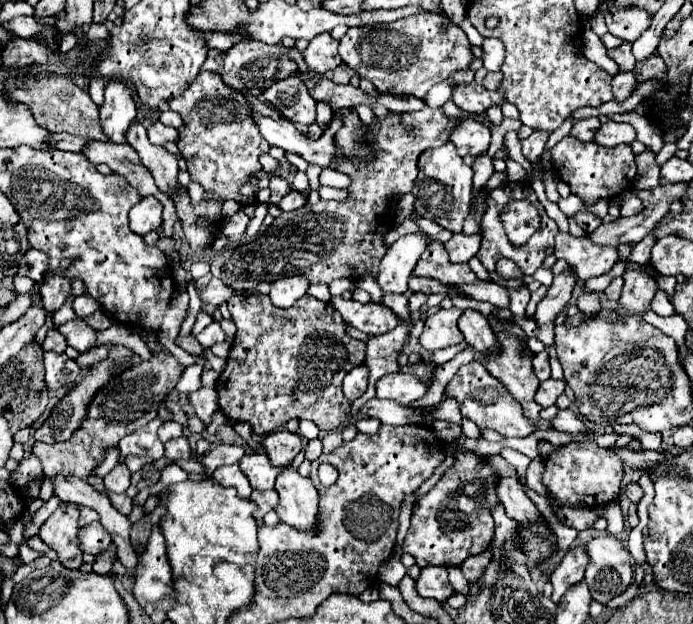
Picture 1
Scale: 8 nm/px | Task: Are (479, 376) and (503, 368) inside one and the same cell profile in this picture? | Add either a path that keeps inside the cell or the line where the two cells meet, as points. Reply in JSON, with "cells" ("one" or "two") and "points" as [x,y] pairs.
{"cells":"two","points":[[479,358],[490,369],[490,373],[495,378],[498,378],[521,403],[525,418],[538,425]]}

